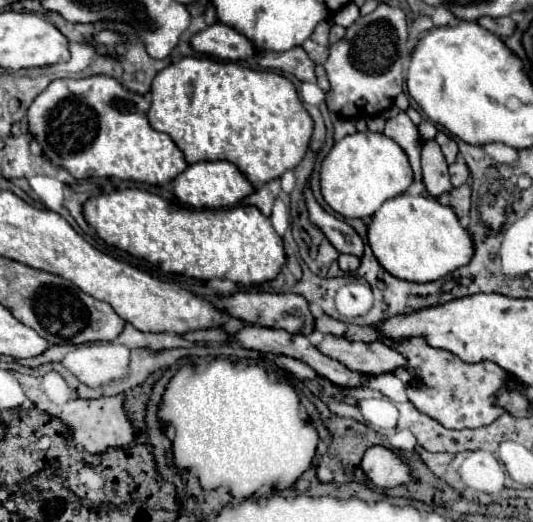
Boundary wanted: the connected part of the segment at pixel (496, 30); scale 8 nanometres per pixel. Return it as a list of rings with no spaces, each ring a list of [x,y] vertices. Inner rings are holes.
[[[483,16],[483,18],[477,20],[477,24],[483,26],[485,30],[493,32],[499,38],[511,36],[513,30],[515,30],[515,22],[511,18],[491,18],[491,16]]]

